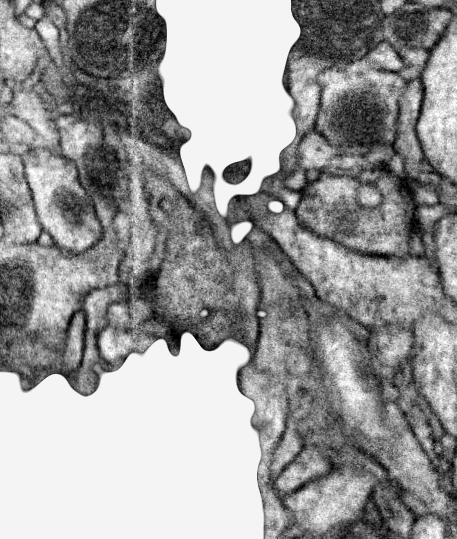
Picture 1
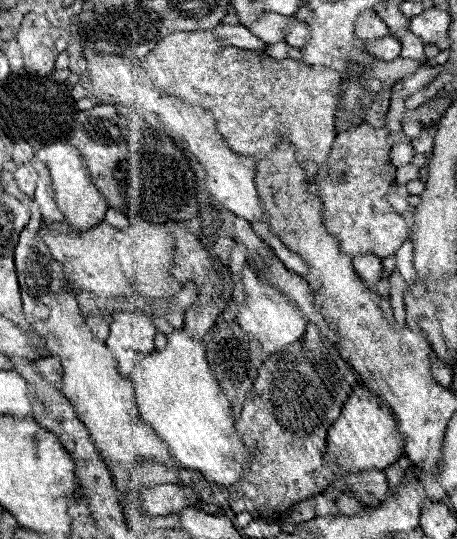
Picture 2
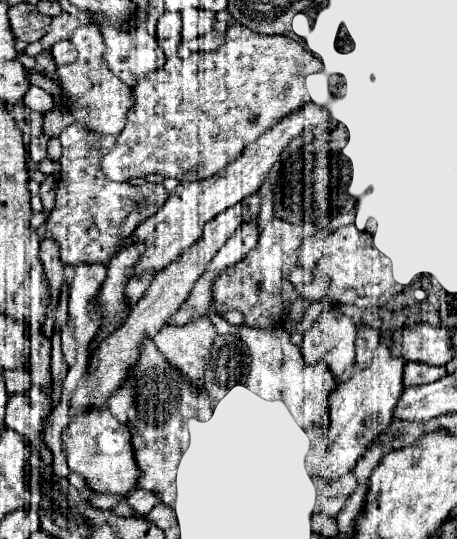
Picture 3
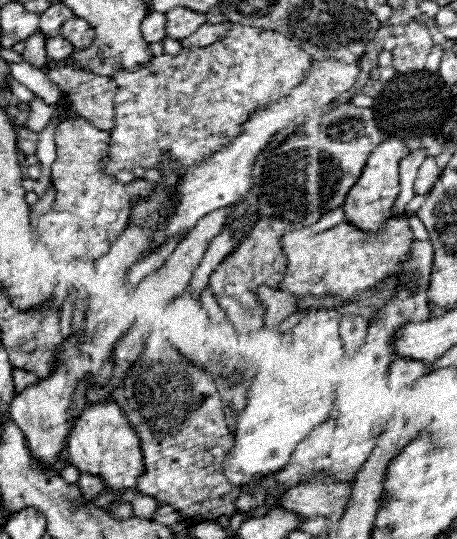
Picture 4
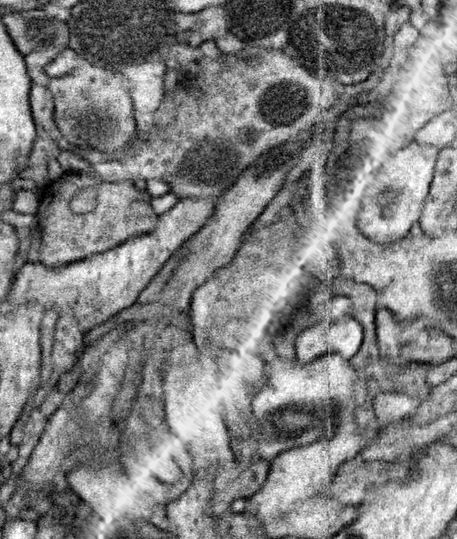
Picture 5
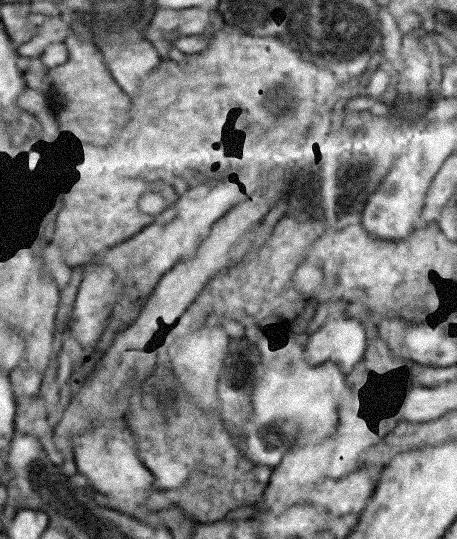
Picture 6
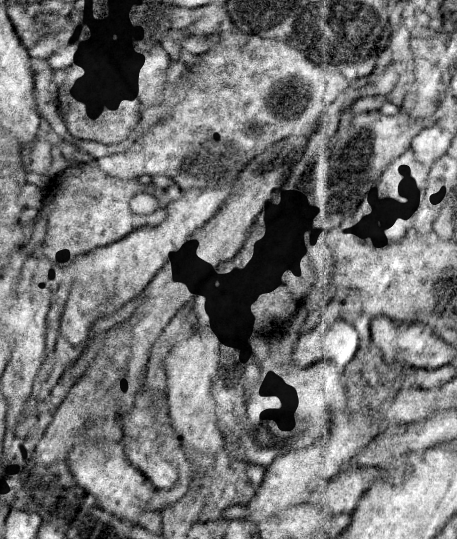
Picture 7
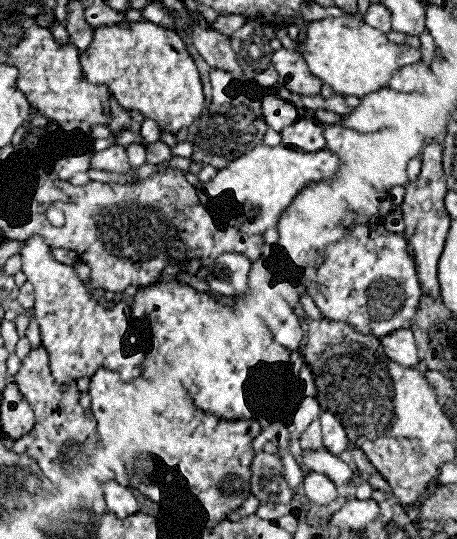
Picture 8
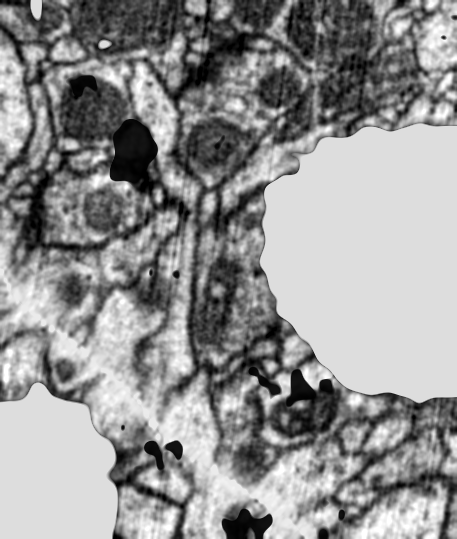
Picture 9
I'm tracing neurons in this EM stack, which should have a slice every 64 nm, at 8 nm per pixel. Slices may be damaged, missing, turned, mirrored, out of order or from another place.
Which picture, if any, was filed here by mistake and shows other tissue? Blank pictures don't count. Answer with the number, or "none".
8

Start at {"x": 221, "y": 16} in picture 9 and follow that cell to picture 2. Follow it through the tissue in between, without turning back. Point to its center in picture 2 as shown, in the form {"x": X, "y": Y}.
{"x": 273, "y": 28}

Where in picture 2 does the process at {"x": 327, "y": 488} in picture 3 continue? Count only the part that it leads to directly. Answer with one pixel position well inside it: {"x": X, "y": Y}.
{"x": 164, "y": 501}

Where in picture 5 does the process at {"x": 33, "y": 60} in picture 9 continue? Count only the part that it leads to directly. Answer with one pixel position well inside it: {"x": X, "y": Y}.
{"x": 40, "y": 59}

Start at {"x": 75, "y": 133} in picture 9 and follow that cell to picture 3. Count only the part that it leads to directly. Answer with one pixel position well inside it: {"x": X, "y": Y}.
{"x": 100, "y": 102}

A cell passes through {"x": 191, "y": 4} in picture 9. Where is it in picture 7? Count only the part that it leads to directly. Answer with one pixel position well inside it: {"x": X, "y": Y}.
{"x": 181, "y": 17}

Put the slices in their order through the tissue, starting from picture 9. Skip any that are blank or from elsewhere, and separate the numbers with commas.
9, 1, 5, 7, 6, 3, 4, 2

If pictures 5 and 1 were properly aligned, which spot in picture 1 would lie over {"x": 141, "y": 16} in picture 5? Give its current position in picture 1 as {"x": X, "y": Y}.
{"x": 311, "y": 10}

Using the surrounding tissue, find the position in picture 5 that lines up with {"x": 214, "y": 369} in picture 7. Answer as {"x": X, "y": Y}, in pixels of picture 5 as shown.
{"x": 213, "y": 378}

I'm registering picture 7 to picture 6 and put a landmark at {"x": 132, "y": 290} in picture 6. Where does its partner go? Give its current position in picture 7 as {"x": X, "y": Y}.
{"x": 124, "y": 290}

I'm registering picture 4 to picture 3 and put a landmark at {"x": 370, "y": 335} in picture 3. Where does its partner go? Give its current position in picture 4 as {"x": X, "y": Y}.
{"x": 361, "y": 333}

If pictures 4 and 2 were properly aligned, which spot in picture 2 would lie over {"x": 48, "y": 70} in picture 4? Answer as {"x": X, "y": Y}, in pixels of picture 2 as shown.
{"x": 399, "y": 73}

